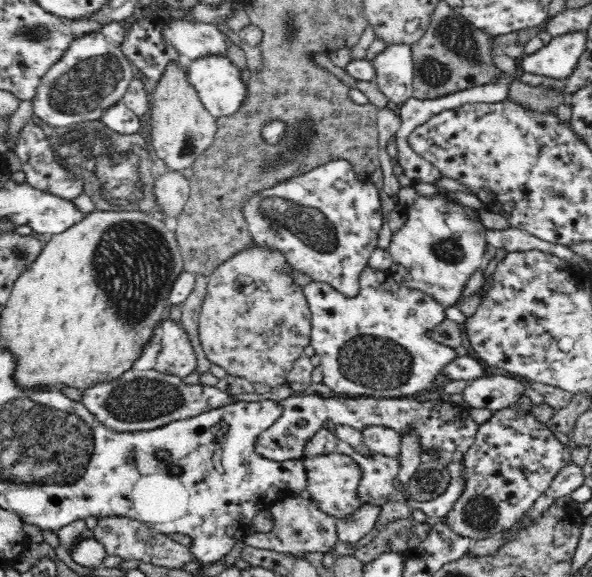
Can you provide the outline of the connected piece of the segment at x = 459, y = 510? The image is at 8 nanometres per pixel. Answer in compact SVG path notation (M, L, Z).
M522 394L519 397L519 400L514 403L514 405L495 411L486 422L478 426L475 440L469 447L469 450L463 456L463 492L460 494L460 497L458 497L458 499L454 502L452 510L445 516L445 524L454 533L457 533L457 535L461 535L462 537L469 537L473 541L500 535L504 530L510 529L518 522L518 519L522 519L522 517L528 512L528 509L530 509L530 507L533 507L534 503L536 503L536 499L538 499L540 495L544 495L544 491L548 491L548 487L550 487L552 479L554 479L554 477L556 477L556 475L560 473L560 469L564 469L566 465L570 465L570 463L573 463L572 455L570 454L571 446L569 446L566 440L563 439L559 434L555 433L548 426L546 426L544 422L536 420L536 417L534 417L534 414L532 414L532 410L530 410L532 409L532 405L532 400L530 400L528 396L524 396L524 394Z

